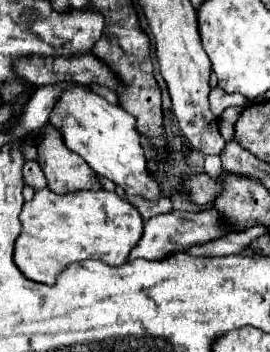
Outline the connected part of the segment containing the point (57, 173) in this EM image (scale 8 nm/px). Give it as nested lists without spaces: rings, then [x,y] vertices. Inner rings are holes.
[[[50,124],[44,126],[46,134],[42,144],[38,146],[38,164],[42,166],[48,188],[58,194],[76,192],[76,190],[100,190],[100,182],[96,180],[94,172],[76,156],[64,148],[60,134],[54,132]]]

